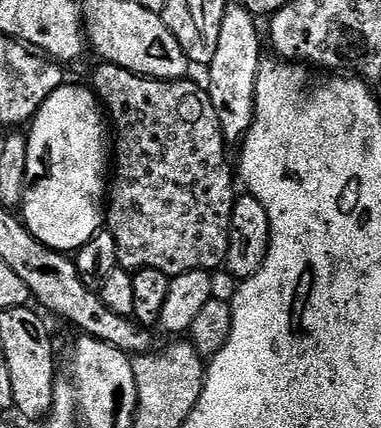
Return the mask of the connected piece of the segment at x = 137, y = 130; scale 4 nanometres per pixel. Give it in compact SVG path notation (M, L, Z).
M100 62L98 66L99 68L97 68L96 71L92 73L89 83L95 94L99 96L100 104L102 104L102 106L109 112L109 123L113 128L113 174L109 179L109 198L105 203L105 227L106 230L110 231L111 236L113 237L113 241L116 243L116 257L118 259L118 266L132 273L140 271L142 267L148 267L149 269L164 271L168 277L174 277L180 275L181 273L185 273L186 271L205 271L211 273L214 272L214 267L222 268L227 262L227 242L229 241L229 233L227 230L229 229L229 221L231 220L231 204L234 203L237 198L237 191L234 191L234 189L231 188L231 171L233 175L233 167L232 164L231 167L229 164L227 164L227 157L223 153L223 147L225 148L225 140L219 130L219 122L217 121L215 110L213 109L211 99L208 97L206 90L204 90L200 84L198 87L197 84L191 83L192 80L190 78L173 79L170 81L166 79L145 79L141 75L134 75L133 72L121 69L112 63Z

